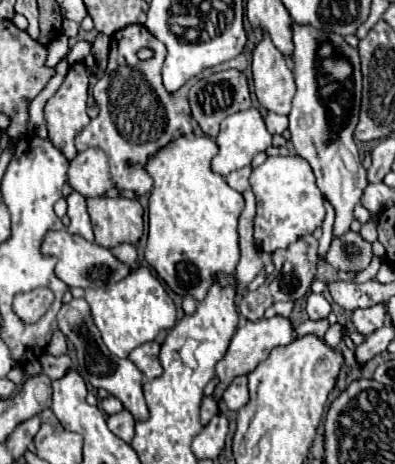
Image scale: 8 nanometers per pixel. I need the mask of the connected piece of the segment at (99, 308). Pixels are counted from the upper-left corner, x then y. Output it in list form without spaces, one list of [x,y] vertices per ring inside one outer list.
[[[141,266],[125,280],[113,286],[105,286],[97,290],[87,288],[85,300],[91,306],[93,320],[101,330],[105,346],[119,358],[127,358],[133,348],[155,340],[161,330],[173,328],[177,320],[173,298],[165,292],[163,284],[147,268]]]

